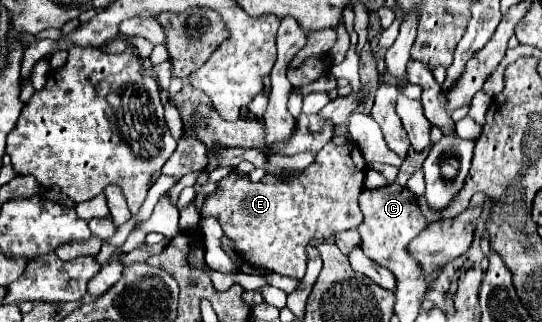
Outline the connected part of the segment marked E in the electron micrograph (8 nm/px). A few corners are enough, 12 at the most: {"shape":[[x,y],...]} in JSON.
{"shape":[[328,142],[296,180],[228,174],[216,216],[252,266],[304,278],[306,246],[362,222],[366,162]]}

